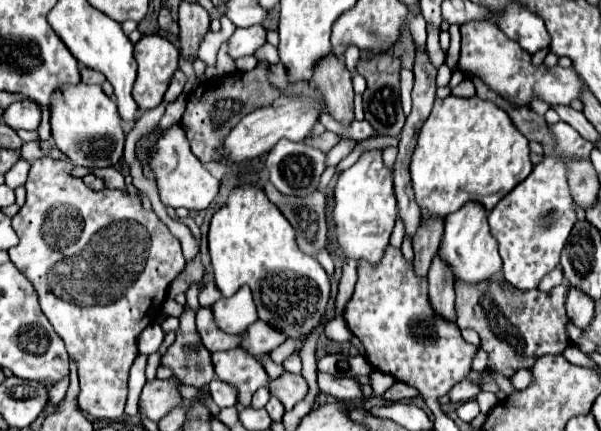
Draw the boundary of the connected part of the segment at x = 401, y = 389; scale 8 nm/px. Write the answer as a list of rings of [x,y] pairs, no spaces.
[[[396,382],[383,395],[383,397],[391,402],[395,402],[398,398],[413,398],[414,388],[409,387],[401,382]]]

